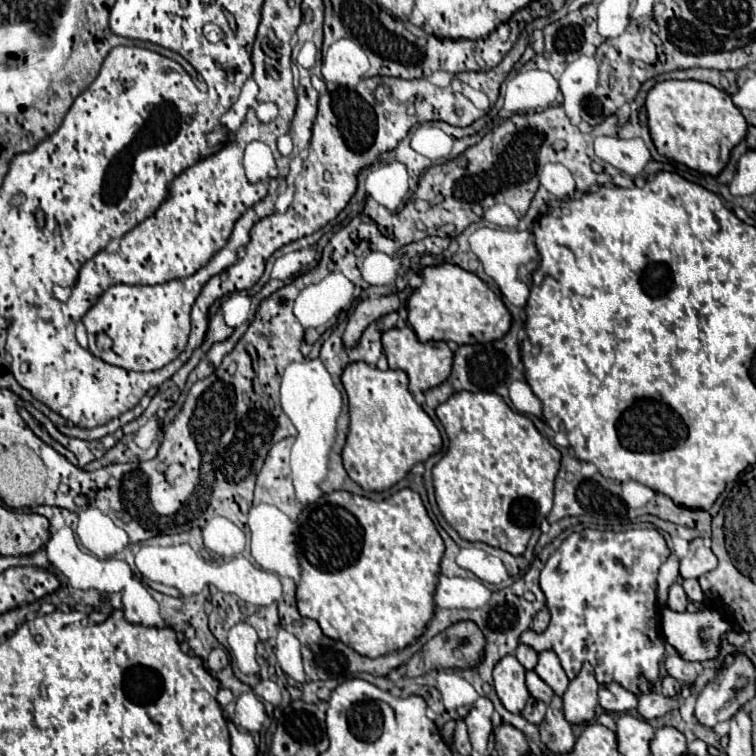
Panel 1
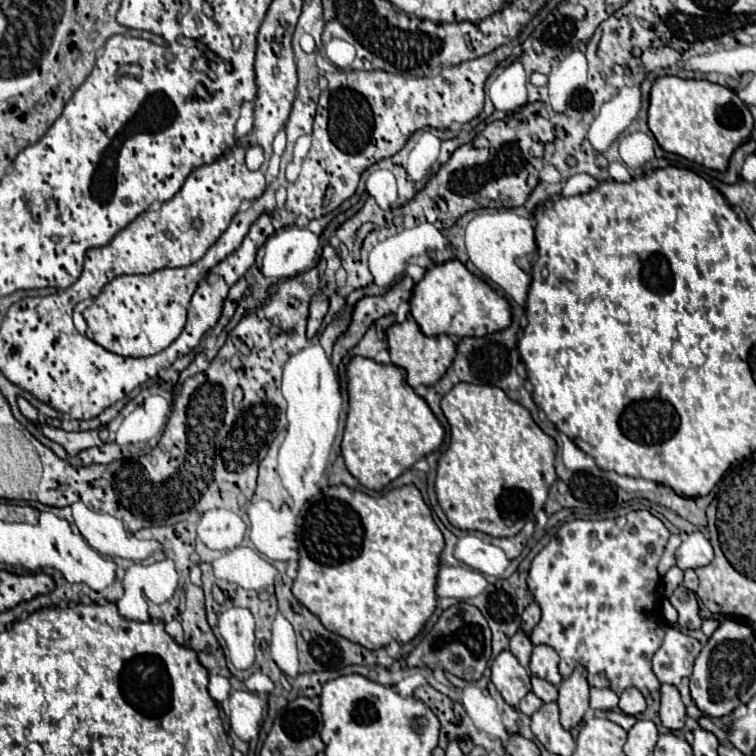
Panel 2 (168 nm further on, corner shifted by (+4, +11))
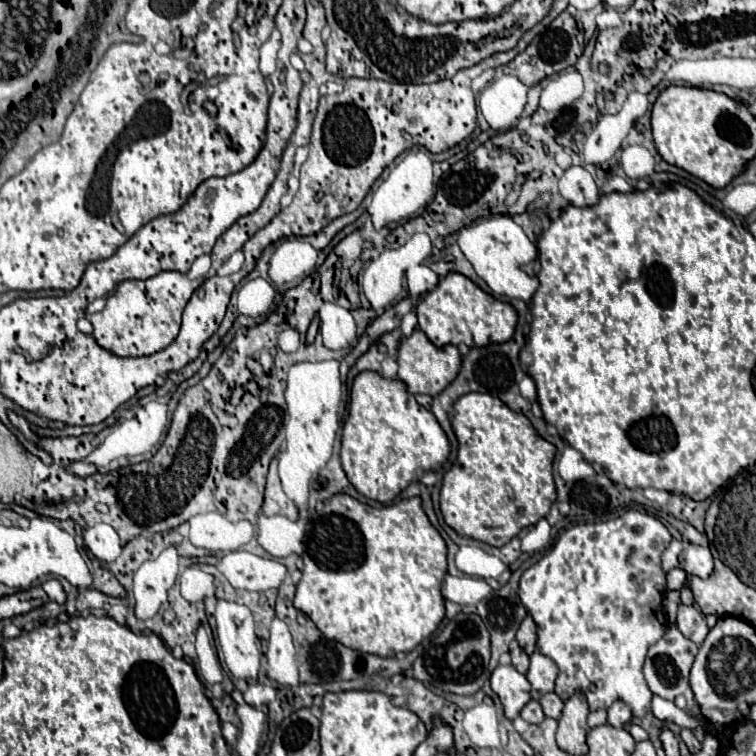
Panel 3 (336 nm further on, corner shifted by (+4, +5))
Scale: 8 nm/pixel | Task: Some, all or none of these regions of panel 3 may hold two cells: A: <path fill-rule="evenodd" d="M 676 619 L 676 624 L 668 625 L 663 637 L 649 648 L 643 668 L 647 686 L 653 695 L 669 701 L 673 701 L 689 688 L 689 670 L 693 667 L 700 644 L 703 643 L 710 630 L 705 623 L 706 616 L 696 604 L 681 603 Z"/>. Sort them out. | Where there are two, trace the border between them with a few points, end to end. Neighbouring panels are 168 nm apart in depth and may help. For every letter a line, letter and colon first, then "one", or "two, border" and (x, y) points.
A: two, border (676, 624), (676, 627), (686, 637), (699, 645)

